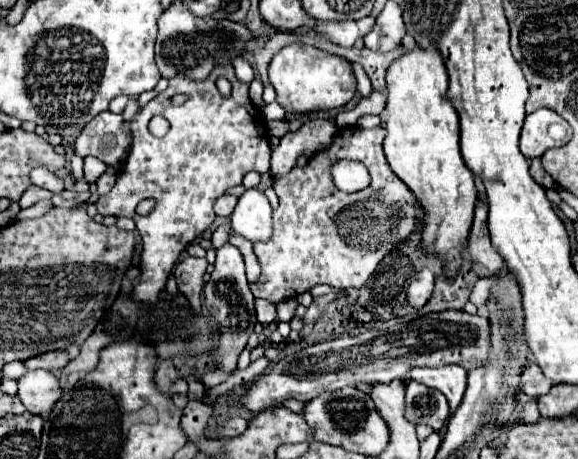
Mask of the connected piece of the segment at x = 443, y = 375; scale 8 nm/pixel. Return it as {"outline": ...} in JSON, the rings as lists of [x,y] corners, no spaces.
{"outline":[[[447,364],[441,368],[413,368],[409,372],[409,380],[443,392],[449,402],[449,416],[453,416],[461,404],[467,388],[467,372],[463,368],[457,368],[457,364]]]}

